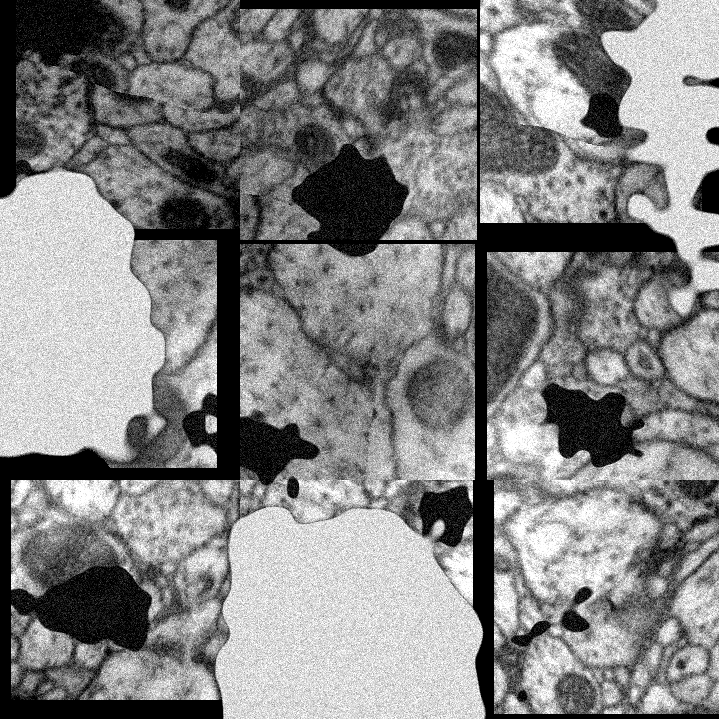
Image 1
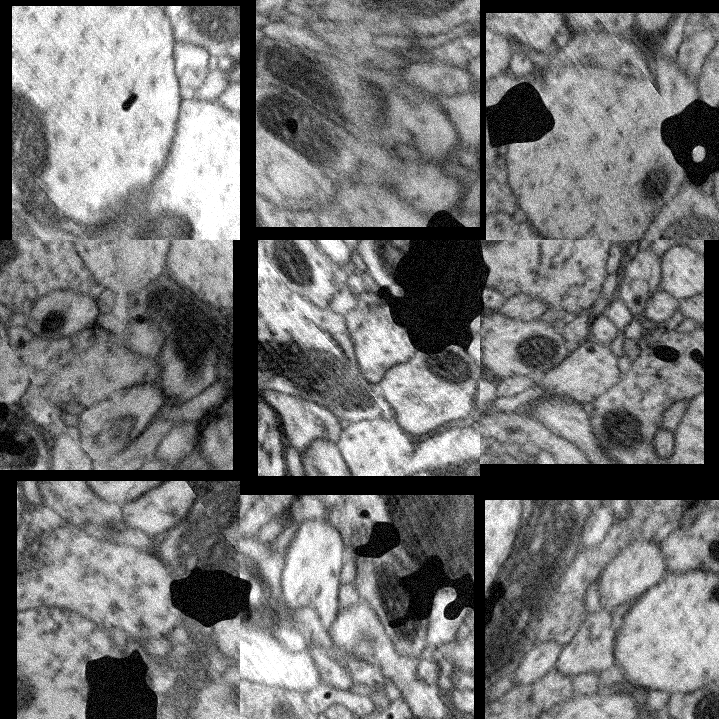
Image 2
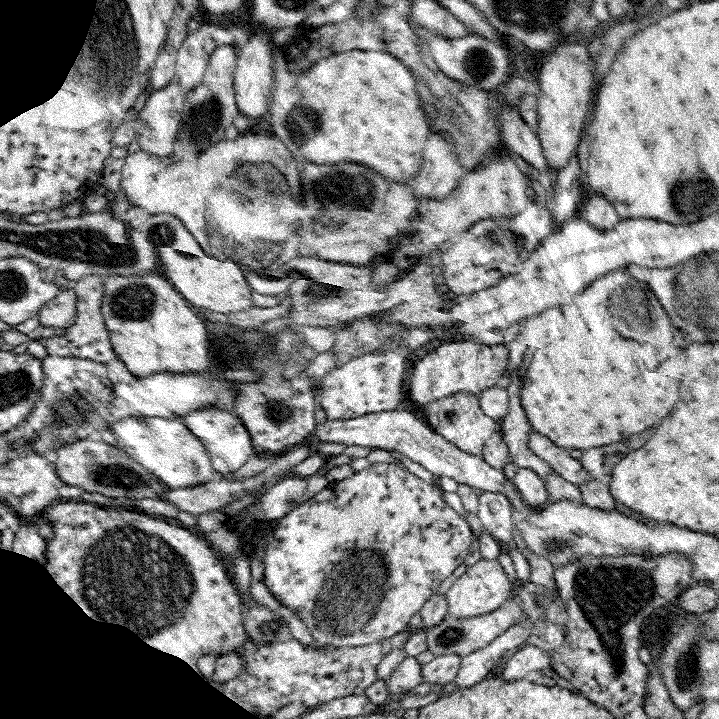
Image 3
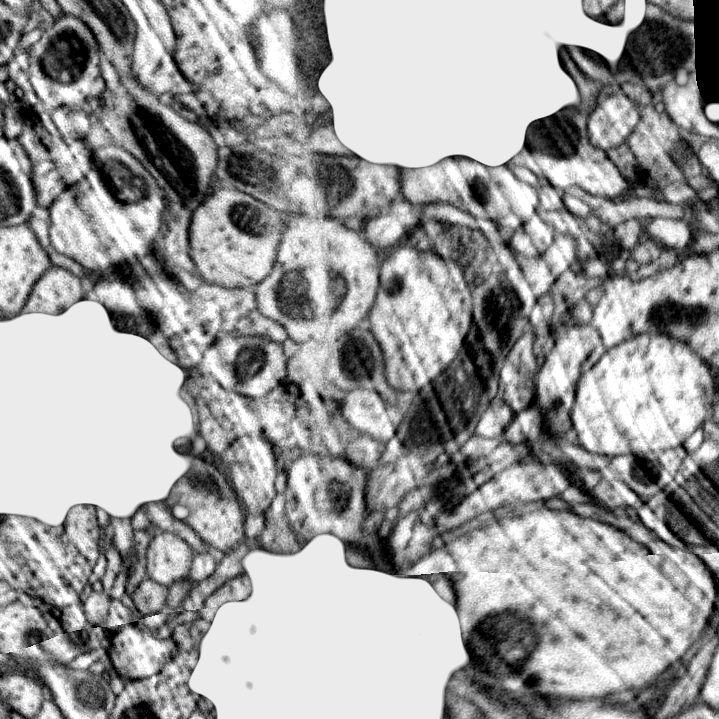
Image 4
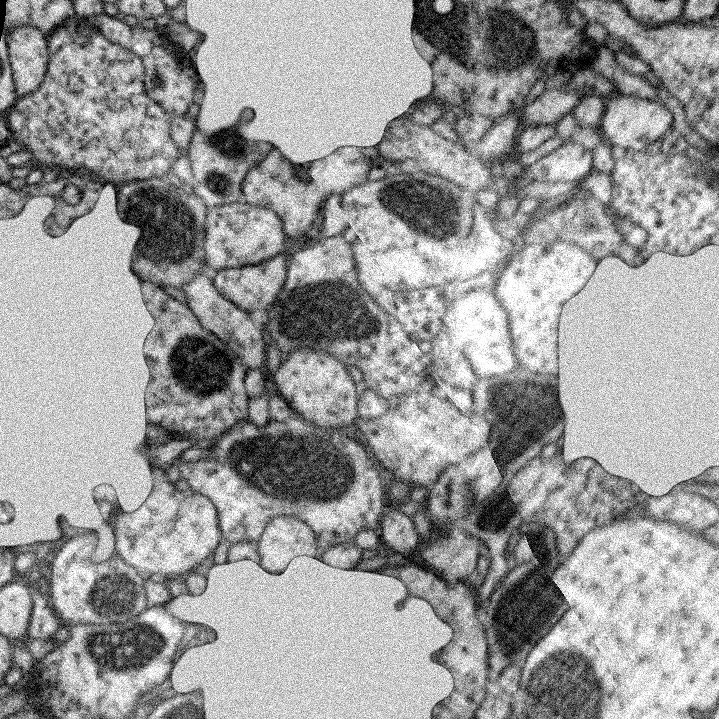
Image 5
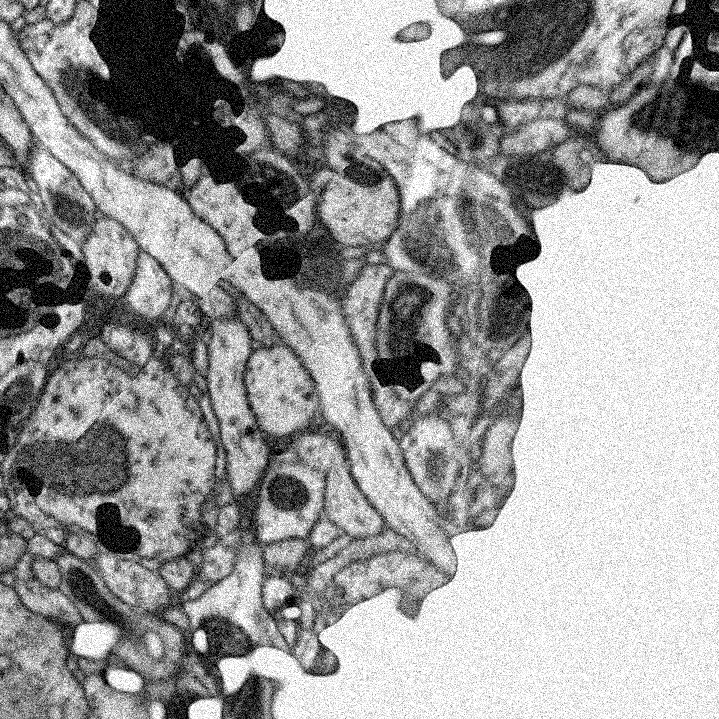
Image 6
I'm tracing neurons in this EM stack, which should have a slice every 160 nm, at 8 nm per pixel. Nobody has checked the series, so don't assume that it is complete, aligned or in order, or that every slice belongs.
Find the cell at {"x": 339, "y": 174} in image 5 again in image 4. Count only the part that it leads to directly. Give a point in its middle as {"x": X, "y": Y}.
{"x": 154, "y": 68}

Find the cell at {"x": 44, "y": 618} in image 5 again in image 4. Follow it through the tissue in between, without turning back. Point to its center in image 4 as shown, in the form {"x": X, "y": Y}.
{"x": 20, "y": 694}

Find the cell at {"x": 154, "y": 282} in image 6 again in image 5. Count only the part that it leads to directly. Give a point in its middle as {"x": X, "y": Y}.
{"x": 251, "y": 287}

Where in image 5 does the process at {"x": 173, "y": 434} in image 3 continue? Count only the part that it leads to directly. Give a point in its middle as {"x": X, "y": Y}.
{"x": 236, "y": 235}

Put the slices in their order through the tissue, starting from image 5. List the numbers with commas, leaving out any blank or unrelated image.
5, 1, 2, 4, 3, 6

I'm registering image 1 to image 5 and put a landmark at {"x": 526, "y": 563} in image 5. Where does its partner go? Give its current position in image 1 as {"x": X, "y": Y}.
{"x": 493, "y": 453}

